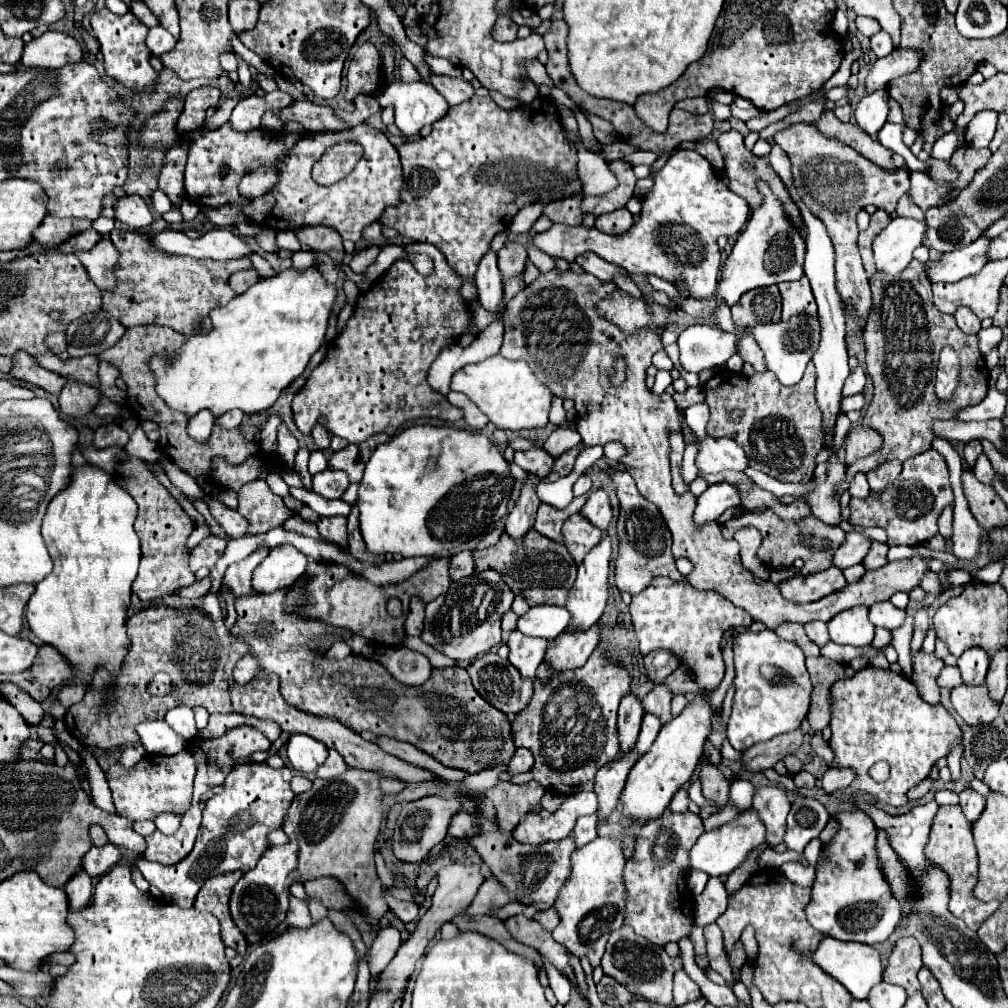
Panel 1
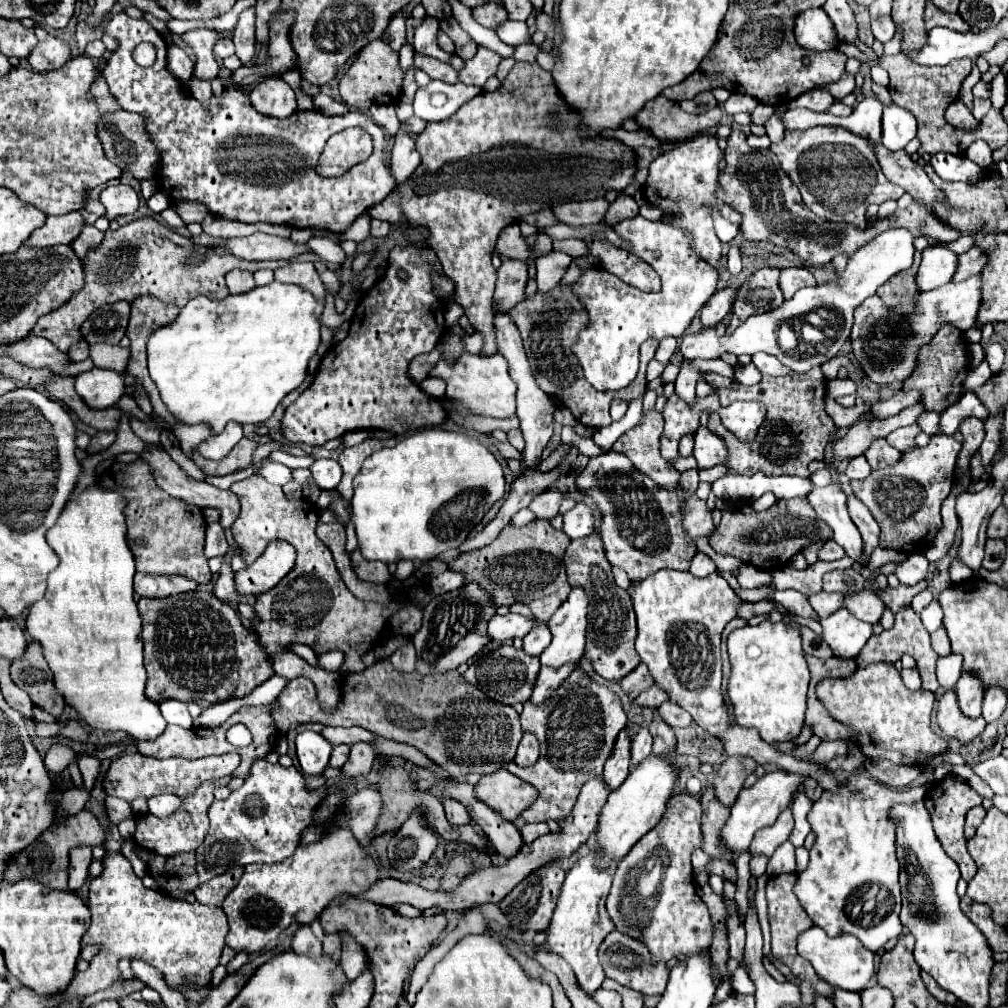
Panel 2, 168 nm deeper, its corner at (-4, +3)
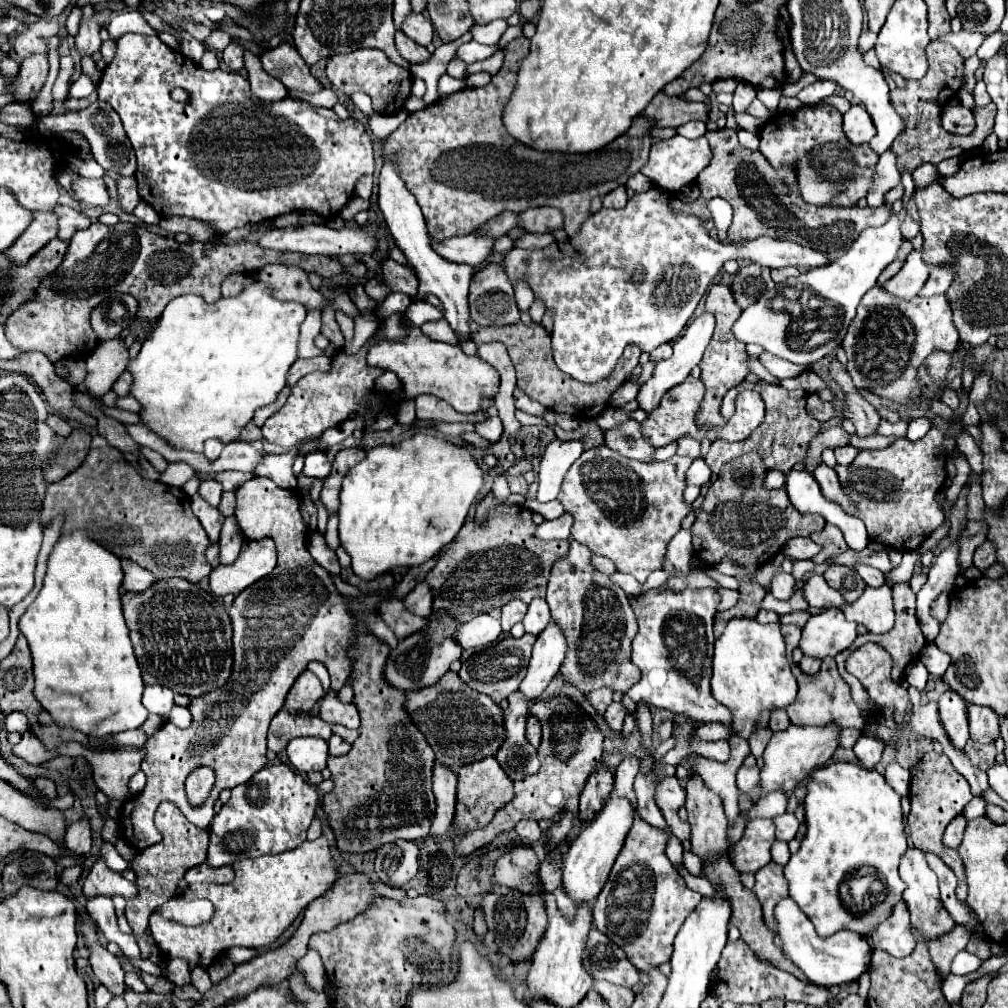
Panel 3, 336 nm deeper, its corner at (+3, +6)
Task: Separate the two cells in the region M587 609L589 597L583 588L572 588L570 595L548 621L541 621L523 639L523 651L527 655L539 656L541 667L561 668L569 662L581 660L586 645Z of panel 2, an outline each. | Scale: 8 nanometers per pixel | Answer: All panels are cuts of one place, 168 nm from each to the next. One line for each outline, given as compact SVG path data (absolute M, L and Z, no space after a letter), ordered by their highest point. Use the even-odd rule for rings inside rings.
M572 588L568 598L547 621L552 639L550 645L540 654L541 667L558 669L569 662L577 664L581 660L586 645L587 609L589 609L589 597L586 595L585 589Z
M541 621L523 639L523 651L527 655L539 656L550 645L552 639L547 621Z

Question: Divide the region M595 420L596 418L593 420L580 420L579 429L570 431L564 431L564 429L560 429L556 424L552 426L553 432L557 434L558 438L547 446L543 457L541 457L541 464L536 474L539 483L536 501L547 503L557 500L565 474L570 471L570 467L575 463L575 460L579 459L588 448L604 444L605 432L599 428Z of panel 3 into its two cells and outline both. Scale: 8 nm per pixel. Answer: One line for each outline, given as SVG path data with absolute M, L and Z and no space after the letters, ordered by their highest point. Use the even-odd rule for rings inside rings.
M596 418L593 420L580 420L580 426L577 430L564 431L558 425L552 426L553 432L557 434L561 441L569 441L572 439L584 440L586 448L593 448L604 444L604 434L597 423Z
M557 438L547 446L536 474L539 483L536 501L547 503L557 500L565 474L586 450L585 441L579 439L561 441Z

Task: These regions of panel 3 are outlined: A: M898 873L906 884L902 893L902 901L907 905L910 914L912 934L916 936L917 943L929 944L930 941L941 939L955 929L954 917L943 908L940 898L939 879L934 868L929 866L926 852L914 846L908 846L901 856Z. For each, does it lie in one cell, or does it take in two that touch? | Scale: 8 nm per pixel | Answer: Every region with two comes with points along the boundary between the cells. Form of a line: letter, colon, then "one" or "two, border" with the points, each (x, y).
A: one

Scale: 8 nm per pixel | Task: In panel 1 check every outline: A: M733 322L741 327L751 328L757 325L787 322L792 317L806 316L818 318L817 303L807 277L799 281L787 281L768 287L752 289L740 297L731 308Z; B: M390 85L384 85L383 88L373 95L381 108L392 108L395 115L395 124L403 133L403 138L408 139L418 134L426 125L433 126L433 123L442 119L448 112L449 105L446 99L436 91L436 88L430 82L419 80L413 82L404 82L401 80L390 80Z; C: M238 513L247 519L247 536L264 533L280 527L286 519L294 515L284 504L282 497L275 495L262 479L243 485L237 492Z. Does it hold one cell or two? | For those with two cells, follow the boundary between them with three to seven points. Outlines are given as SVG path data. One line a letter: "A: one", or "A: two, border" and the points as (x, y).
A: two, border (777, 285), (781, 297), (781, 320)
B: one
C: one

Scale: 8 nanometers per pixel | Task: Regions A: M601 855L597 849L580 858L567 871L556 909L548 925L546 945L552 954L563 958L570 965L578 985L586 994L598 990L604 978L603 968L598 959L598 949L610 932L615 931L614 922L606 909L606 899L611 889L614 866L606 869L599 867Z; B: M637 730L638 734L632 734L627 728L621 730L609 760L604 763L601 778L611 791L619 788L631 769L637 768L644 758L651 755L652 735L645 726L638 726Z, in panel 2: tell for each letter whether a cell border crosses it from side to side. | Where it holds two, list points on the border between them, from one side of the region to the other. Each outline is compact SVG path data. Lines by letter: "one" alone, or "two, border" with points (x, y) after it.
A: one
B: two, border (632, 734), (629, 750), (629, 766), (631, 768)

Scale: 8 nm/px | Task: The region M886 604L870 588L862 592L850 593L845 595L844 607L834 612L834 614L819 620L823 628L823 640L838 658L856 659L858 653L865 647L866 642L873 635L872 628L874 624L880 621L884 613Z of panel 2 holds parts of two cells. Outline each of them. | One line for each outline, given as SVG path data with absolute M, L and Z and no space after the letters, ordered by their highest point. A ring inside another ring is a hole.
M866 588L862 592L845 595L845 610L852 613L858 620L868 622L870 625L880 621L885 606L883 600L870 588Z
M845 607L819 622L823 628L823 640L838 658L856 659L873 635L873 626L858 620Z

